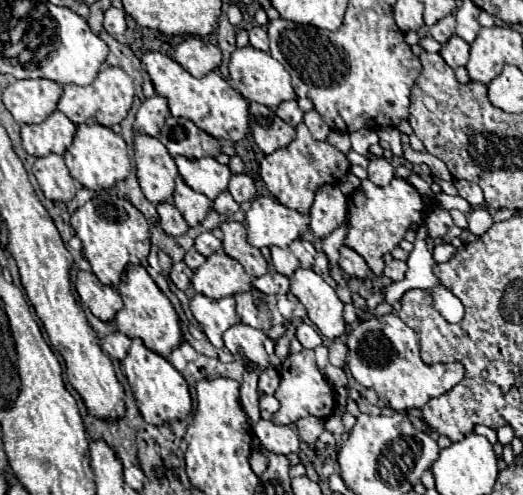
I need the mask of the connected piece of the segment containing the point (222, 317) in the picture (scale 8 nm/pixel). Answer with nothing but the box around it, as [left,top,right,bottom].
[190,294,238,350]

